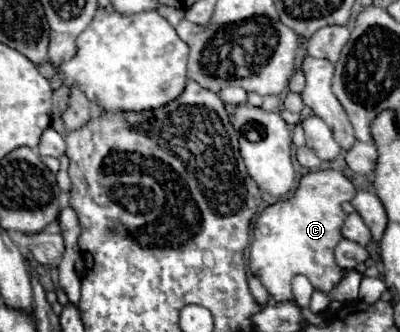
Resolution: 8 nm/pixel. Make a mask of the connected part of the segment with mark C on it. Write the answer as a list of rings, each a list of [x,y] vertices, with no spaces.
[[[336,169],[306,173],[292,199],[268,205],[254,225],[254,241],[250,247],[250,271],[262,281],[268,293],[278,301],[294,299],[292,279],[306,275],[318,291],[330,291],[342,281],[342,269],[334,261],[334,247],[342,239],[340,227],[346,219],[342,203],[356,195],[356,187]]]

